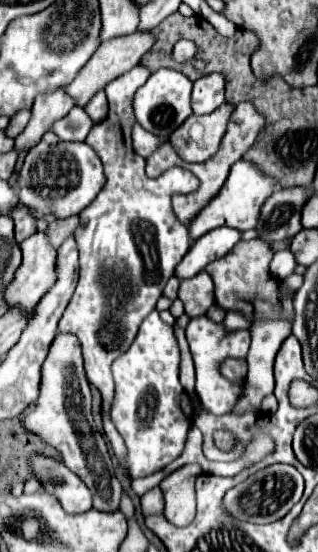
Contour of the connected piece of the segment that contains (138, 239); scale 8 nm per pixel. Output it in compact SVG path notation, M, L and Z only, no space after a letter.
M136 65L134 69L126 71L118 79L110 81L106 85L106 97L110 105L110 113L104 121L96 123L86 137L86 143L96 151L96 155L104 163L104 175L106 175L106 185L98 193L98 197L80 213L80 229L76 229L74 239L80 249L80 281L78 287L58 323L58 333L70 333L76 335L80 345L82 345L82 357L84 357L84 369L90 385L94 385L102 393L102 423L104 423L104 433L116 453L116 457L122 463L124 457L124 443L122 437L118 435L116 427L112 425L110 419L110 409L112 409L112 397L114 397L114 379L112 379L112 361L120 357L122 353L128 351L132 345L140 321L156 307L158 297L162 295L162 289L166 281L172 277L176 265L182 261L182 257L188 253L190 245L194 243L190 239L188 227L180 225L172 213L172 195L174 193L192 193L198 189L200 181L198 177L178 166L170 168L156 179L150 179L144 173L144 159L134 153L132 147L132 125L134 125L134 93L138 87L146 83L150 77L150 69L144 65Z

